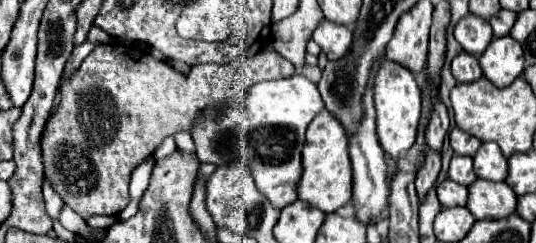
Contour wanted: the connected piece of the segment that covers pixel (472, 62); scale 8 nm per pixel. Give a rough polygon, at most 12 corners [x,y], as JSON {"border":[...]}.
{"border":[[461,52],[451,70],[457,82],[483,76],[477,56]]}

